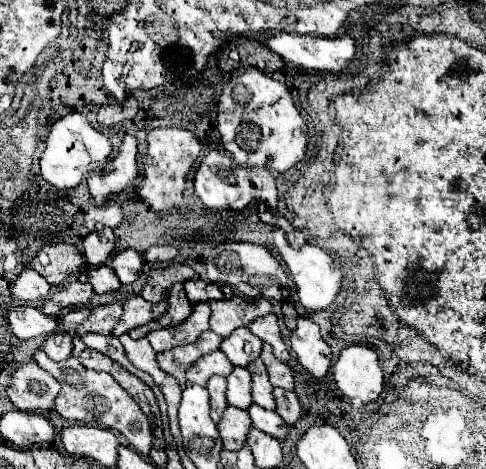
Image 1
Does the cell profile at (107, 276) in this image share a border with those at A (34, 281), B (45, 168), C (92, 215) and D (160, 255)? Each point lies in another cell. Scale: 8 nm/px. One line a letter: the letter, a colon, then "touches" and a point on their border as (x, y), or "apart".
A: apart
B: apart
C: apart
D: apart

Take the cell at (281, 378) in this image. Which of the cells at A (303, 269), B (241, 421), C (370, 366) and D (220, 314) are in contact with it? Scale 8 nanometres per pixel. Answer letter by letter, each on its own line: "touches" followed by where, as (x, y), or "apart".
A: apart
B: apart
C: apart
D: apart

